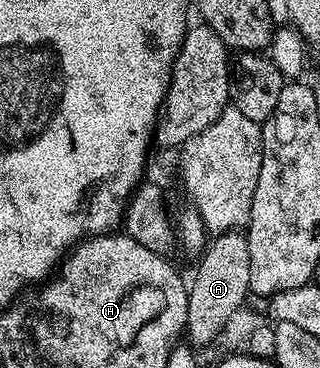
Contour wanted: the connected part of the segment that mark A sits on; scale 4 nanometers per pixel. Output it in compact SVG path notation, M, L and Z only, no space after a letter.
M241 230L218 234L206 245L200 258L201 263L193 274L193 282L191 278L187 286L189 295L184 332L184 337L197 348L211 345L224 332L225 325L236 316L245 297L250 297L251 252L248 237Z

